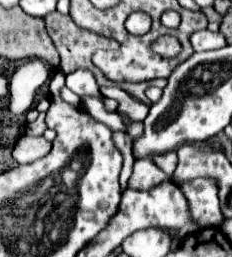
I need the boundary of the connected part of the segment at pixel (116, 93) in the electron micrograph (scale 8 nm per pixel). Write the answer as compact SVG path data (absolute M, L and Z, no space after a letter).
M102 87L100 89L102 91L102 95L104 97L112 97L112 99L116 99L118 101L118 111L120 113L124 113L130 121L142 121L142 119L146 119L146 115L148 115L148 107L144 105L144 103L140 103L138 99L134 99L130 93L126 93L124 89L120 89L120 87Z

